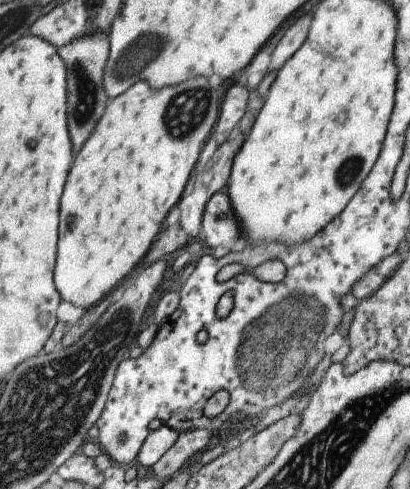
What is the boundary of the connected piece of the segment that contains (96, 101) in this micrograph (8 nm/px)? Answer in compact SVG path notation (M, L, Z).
M98 33L58 49L60 58L68 68L67 122L74 154L78 154L81 146L87 142L111 100L103 85L104 69L110 56L108 38L104 33Z

